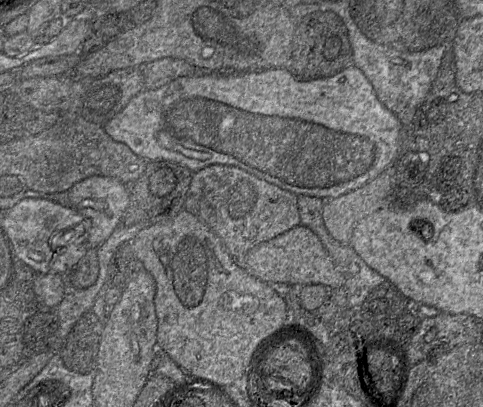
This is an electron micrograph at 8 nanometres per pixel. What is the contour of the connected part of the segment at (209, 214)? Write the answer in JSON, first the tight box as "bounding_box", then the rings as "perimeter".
{"bounding_box":[183,164,301,261],"perimeter":[[[214,164],[193,173],[183,208],[202,220],[223,241],[235,261],[242,261],[256,245],[301,224],[296,194],[228,165]]]}

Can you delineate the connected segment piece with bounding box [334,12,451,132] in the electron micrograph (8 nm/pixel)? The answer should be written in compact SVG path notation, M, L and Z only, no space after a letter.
M334 12L343 21L348 32L348 38L352 48L352 64L359 68L365 76L370 81L376 96L380 102L391 112L393 112L399 121L401 122L403 128L411 131L411 123L415 112L421 103L426 99L432 83L436 78L439 67L441 65L442 59L451 44L441 44L428 49L421 50L419 52L402 52L391 47L387 47L383 44L378 44L371 39L369 39L358 27L356 22L353 22L353 29L349 31L343 17Z

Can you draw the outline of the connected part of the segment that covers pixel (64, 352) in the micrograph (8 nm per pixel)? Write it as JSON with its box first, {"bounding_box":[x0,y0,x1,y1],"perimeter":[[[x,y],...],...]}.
{"bounding_box":[59,312,104,373],"perimeter":[[[92,312],[76,322],[59,351],[65,366],[78,373],[96,370],[96,356],[104,324]]]}

